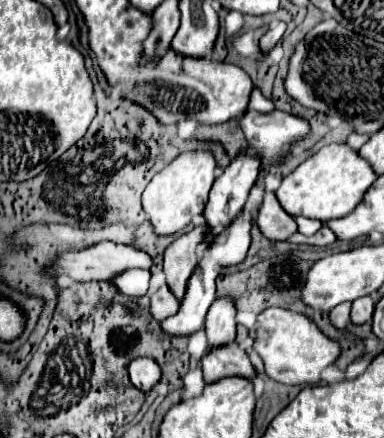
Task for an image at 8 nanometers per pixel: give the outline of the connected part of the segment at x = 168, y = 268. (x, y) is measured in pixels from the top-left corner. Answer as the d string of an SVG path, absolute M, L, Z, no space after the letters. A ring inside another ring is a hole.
M200 222L194 230L178 236L164 252L164 274L168 280L168 288L182 302L188 280L198 266L196 248L204 240L204 222Z

